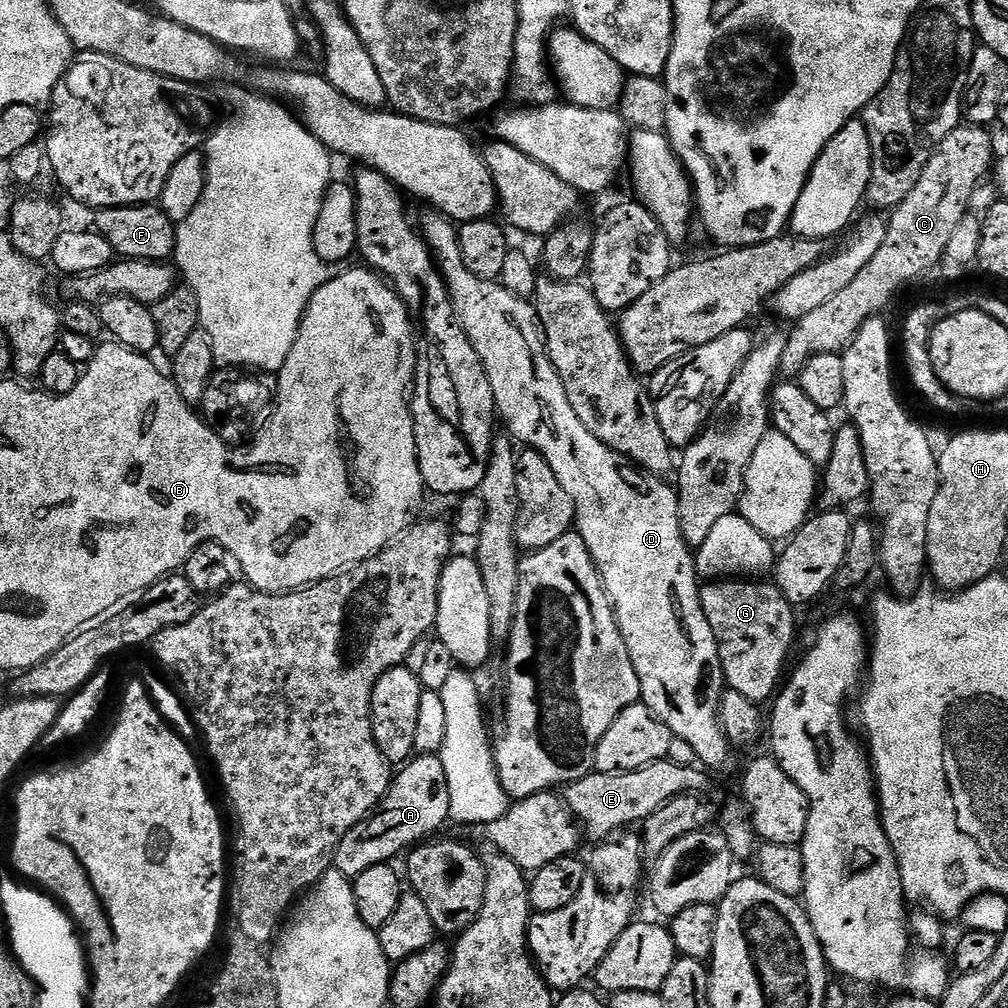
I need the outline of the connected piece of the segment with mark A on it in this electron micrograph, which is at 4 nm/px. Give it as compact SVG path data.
M416 754L393 775L388 792L380 805L358 826L342 838L334 857L335 871L354 878L370 866L395 861L395 856L407 853L421 842L435 837L440 827L450 820L450 785L446 783L446 769L439 755Z

